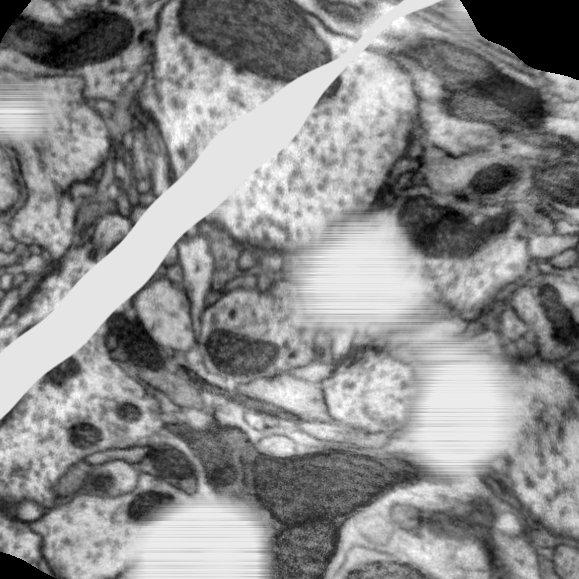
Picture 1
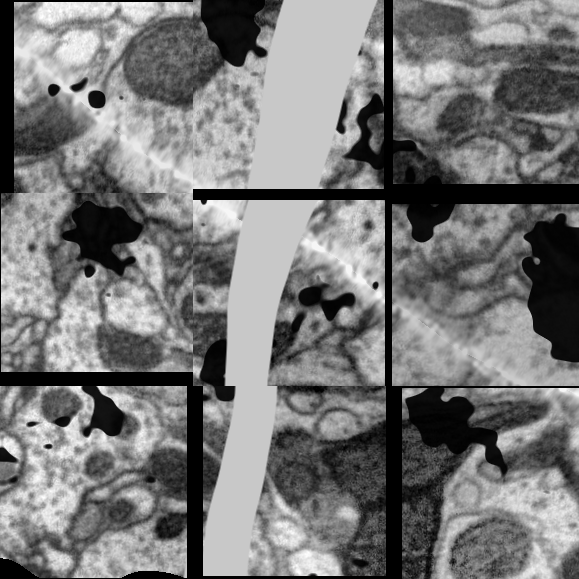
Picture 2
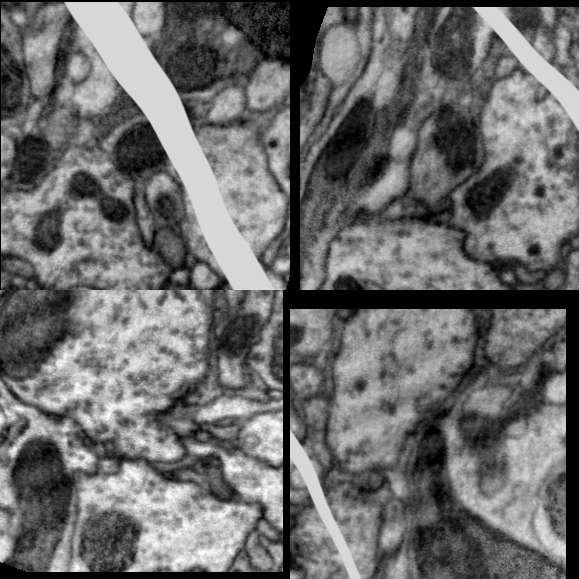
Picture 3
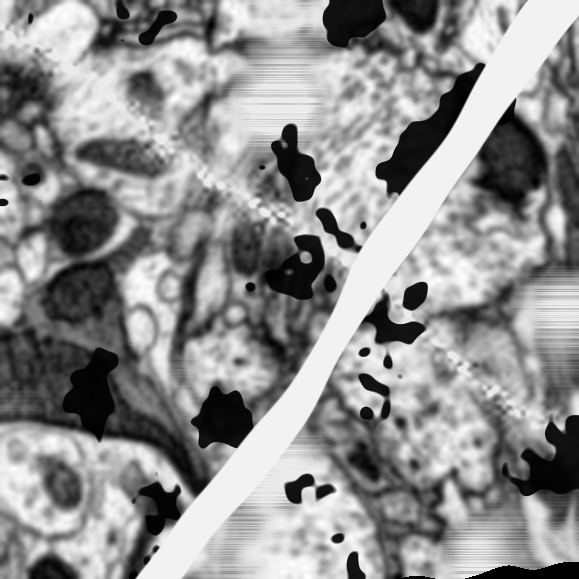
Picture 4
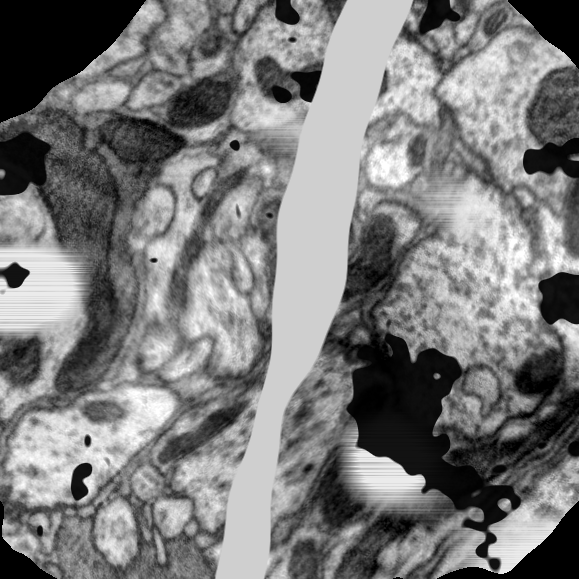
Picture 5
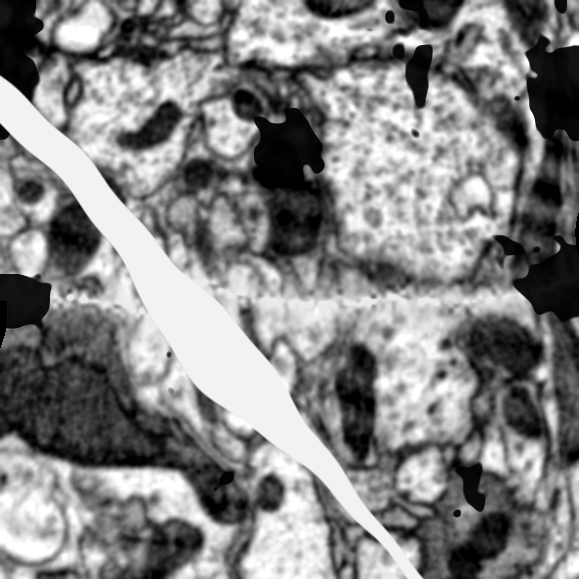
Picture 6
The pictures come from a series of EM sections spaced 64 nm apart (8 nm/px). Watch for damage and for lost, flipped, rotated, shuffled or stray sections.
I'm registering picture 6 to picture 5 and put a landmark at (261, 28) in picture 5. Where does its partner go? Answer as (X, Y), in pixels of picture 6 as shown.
(79, 118)

